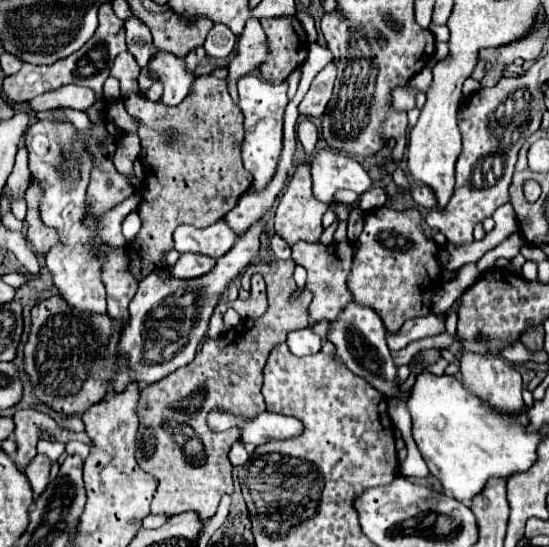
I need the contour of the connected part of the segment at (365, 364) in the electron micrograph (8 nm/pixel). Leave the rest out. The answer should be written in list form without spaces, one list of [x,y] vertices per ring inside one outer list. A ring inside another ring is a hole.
[[[350,302],[342,314],[338,314],[336,320],[330,324],[330,334],[326,334],[326,340],[330,340],[336,348],[336,356],[342,360],[342,364],[354,372],[360,378],[366,378],[370,386],[374,386],[378,392],[382,392],[388,400],[396,400],[396,406],[390,406],[390,418],[392,424],[402,432],[402,438],[408,448],[408,458],[400,466],[400,474],[404,478],[426,478],[428,466],[424,458],[420,456],[420,450],[414,446],[414,438],[410,438],[410,412],[406,410],[406,396],[410,396],[410,390],[402,392],[400,382],[398,382],[398,372],[392,362],[388,344],[386,344],[386,328],[382,326],[382,320],[370,306],[360,306],[360,302]]]

